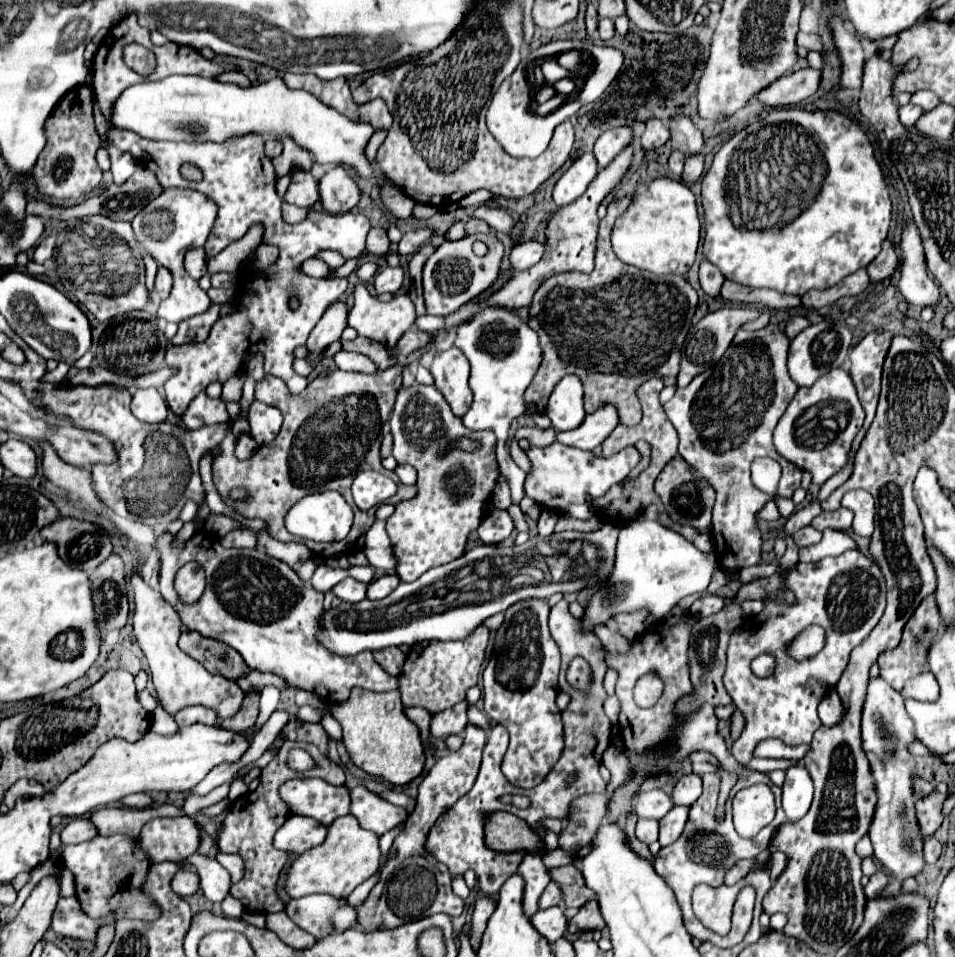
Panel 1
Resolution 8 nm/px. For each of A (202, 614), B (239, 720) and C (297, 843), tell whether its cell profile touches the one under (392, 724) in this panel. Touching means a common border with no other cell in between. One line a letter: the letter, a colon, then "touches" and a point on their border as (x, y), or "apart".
A: touches (365, 690)
B: apart
C: apart

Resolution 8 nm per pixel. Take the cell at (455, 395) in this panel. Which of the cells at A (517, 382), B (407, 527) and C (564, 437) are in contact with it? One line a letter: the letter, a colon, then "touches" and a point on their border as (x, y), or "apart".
A: touches (468, 377)
B: touches (446, 402)
C: apart

